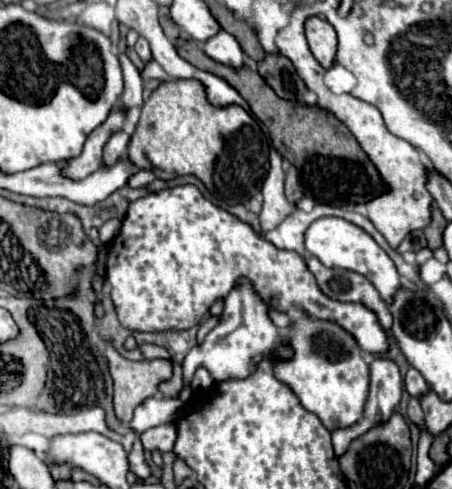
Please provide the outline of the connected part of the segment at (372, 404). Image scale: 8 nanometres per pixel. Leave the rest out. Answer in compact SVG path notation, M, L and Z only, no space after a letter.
M376 358L372 364L370 364L370 392L368 392L368 398L366 398L366 406L364 406L364 416L348 426L348 428L336 428L332 430L332 446L334 446L334 454L340 456L344 454L344 450L348 450L350 442L362 434L366 434L370 428L378 426L378 424L384 424L398 408L400 404L400 396L402 396L402 376L398 372L398 366L392 362L392 360L386 360L386 358Z

